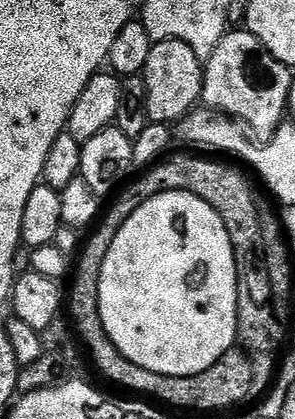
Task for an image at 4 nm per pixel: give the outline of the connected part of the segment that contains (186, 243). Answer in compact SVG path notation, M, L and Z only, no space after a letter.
M164 192L160 196L152 196L147 202L140 204L140 208L136 208L136 212L132 212L132 216L124 222L104 259L99 280L99 314L104 330L118 349L118 354L132 360L132 364L140 364L140 368L148 372L160 372L164 376L196 376L216 365L229 350L235 349L238 342L238 268L228 228L224 220L220 220L212 204L188 192Z

